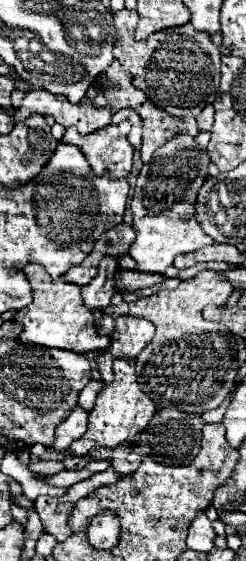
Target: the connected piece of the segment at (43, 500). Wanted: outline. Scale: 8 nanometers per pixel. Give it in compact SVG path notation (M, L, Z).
M38 497L34 509L42 519L44 533L50 533L58 543L66 541L74 531L68 525L74 503L64 503L58 497Z

